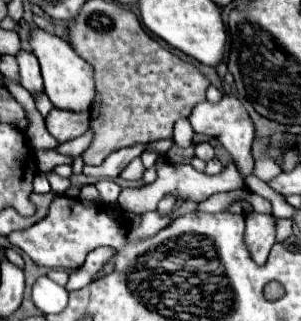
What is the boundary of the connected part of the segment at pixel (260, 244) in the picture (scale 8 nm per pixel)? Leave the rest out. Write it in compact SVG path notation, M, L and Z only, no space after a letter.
M255 211L251 215L247 215L245 247L251 255L251 259L257 265L263 265L267 261L273 245L275 245L273 219L269 215L261 215L261 213L255 213Z

